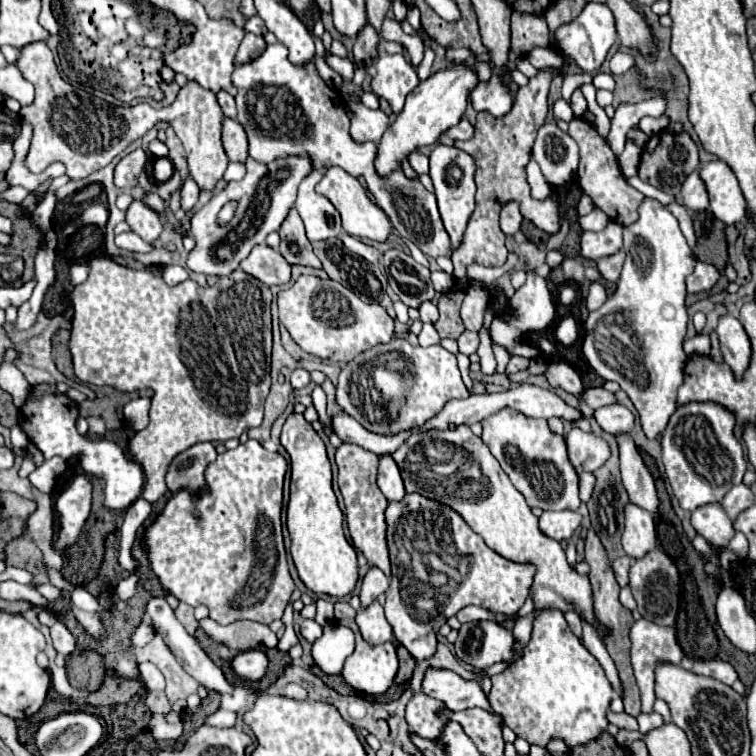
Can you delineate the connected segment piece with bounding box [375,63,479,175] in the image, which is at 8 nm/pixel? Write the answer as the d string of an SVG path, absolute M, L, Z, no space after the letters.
M453 63L433 75L429 79L421 81L411 95L407 95L403 111L397 115L395 123L389 125L385 135L379 141L379 155L375 159L375 169L379 175L387 175L395 171L395 167L401 167L401 161L415 151L417 147L431 145L439 139L441 133L445 133L451 125L457 125L459 119L465 113L467 99L471 91L477 87L479 77L473 69L469 69L465 63Z

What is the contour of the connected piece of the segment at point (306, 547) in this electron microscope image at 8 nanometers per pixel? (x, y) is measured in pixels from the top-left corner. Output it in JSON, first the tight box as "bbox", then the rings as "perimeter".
{"bbox":[281,413,359,599],"perimeter":[[[291,413],[281,431],[281,445],[291,457],[291,495],[287,503],[287,529],[291,537],[291,557],[299,579],[317,595],[343,599],[355,589],[359,579],[357,555],[343,535],[343,513],[333,493],[331,463],[325,443],[301,413]]]}

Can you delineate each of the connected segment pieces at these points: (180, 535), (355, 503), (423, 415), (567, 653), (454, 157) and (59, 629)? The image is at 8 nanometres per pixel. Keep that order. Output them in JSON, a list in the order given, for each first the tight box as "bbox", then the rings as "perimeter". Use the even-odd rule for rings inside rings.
[{"bbox":[143,439,295,625],"perimeter":[[[249,439],[245,445],[225,451],[215,463],[211,463],[207,469],[207,493],[201,493],[199,499],[193,499],[189,491],[173,495],[143,537],[151,567],[161,585],[191,607],[209,607],[209,617],[221,625],[239,619],[269,625],[271,621],[281,619],[291,593],[295,591],[281,535],[281,493],[285,471],[287,461],[281,453],[271,453],[259,441]]]},{"bbox":[335,443,391,577],"perimeter":[[[343,443],[337,449],[335,461],[337,461],[337,467],[339,467],[339,489],[341,489],[341,495],[343,495],[343,501],[345,501],[347,527],[349,527],[353,545],[365,555],[365,559],[373,567],[379,567],[387,577],[391,577],[387,541],[385,541],[385,535],[383,535],[383,531],[387,529],[387,525],[383,523],[383,511],[387,507],[387,499],[375,483],[375,471],[377,471],[377,465],[379,465],[379,457],[371,451],[361,449],[359,445]]]},{"bbox":[335,337,469,435],"perimeter":[[[393,337],[385,345],[359,353],[341,369],[335,401],[365,429],[391,435],[425,423],[435,411],[441,411],[447,401],[467,397],[469,391],[463,385],[453,353],[445,351],[441,345],[415,347],[407,339]]]},{"bbox":[489,611,613,747],"perimeter":[[[543,611],[533,623],[533,635],[523,651],[523,659],[513,663],[503,673],[491,677],[491,693],[489,705],[493,711],[503,715],[505,725],[515,731],[517,737],[523,737],[529,745],[547,747],[551,739],[561,739],[569,747],[585,745],[595,741],[607,729],[607,711],[613,699],[613,689],[597,663],[597,659],[587,651],[587,647],[571,633],[561,611]]]},{"bbox":[429,145,475,251],"perimeter":[[[437,145],[433,149],[433,153],[429,155],[431,163],[429,163],[429,175],[433,181],[433,189],[435,189],[435,197],[437,197],[437,205],[439,205],[439,213],[445,225],[445,231],[449,233],[451,239],[451,251],[457,249],[463,241],[463,231],[467,227],[467,221],[475,209],[475,181],[473,181],[473,173],[475,173],[475,163],[473,159],[457,149],[457,147],[445,147],[445,145]]]},{"bbox":[51,621,75,657],"perimeter":[[[57,621],[51,627],[51,639],[53,639],[53,645],[55,645],[57,653],[61,653],[63,657],[67,657],[75,651],[75,637],[69,633],[69,629],[61,621]]]}]

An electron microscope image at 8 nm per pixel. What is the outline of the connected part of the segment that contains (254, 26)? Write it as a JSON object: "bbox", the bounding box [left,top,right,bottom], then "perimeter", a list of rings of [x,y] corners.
{"bbox":[243,15,267,35],"perimeter":[[[259,15],[249,17],[243,29],[249,31],[249,33],[255,33],[255,35],[265,35],[265,33],[267,33],[267,27],[265,27],[265,23],[263,23],[263,19],[261,19]]]}

